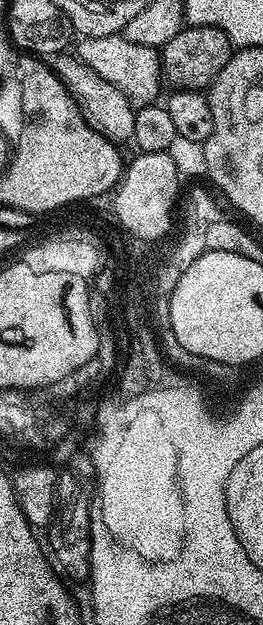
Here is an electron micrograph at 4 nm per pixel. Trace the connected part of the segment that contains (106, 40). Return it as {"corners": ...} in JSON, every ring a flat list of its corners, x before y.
{"corners":[[122,33,82,37,79,42,78,49,76,45,77,57,88,67,92,67,92,71,96,71,100,79,106,79,108,83,115,85,135,110,142,109,145,105,153,105,159,100,158,92,164,89,159,50,144,47,144,43,132,43]]}

